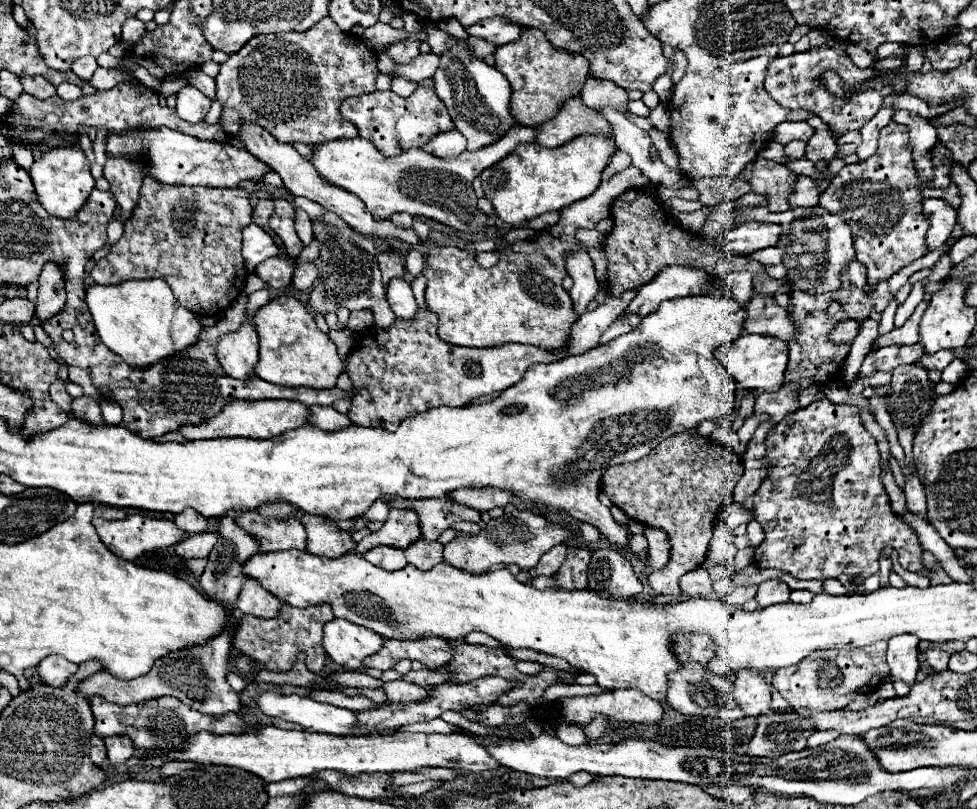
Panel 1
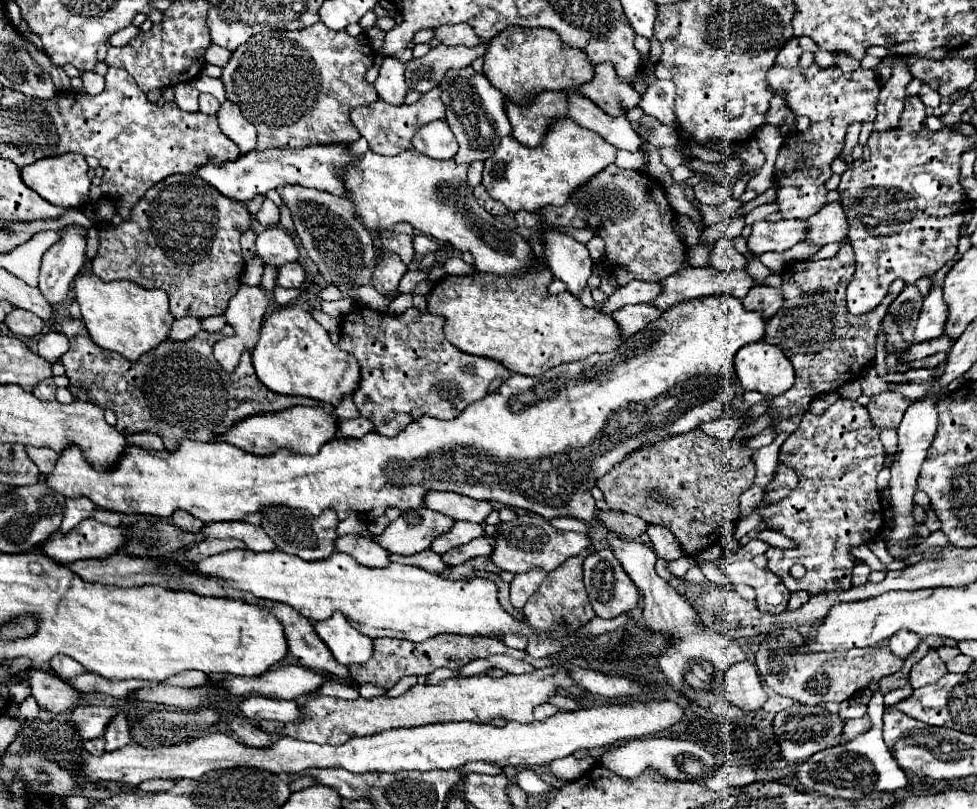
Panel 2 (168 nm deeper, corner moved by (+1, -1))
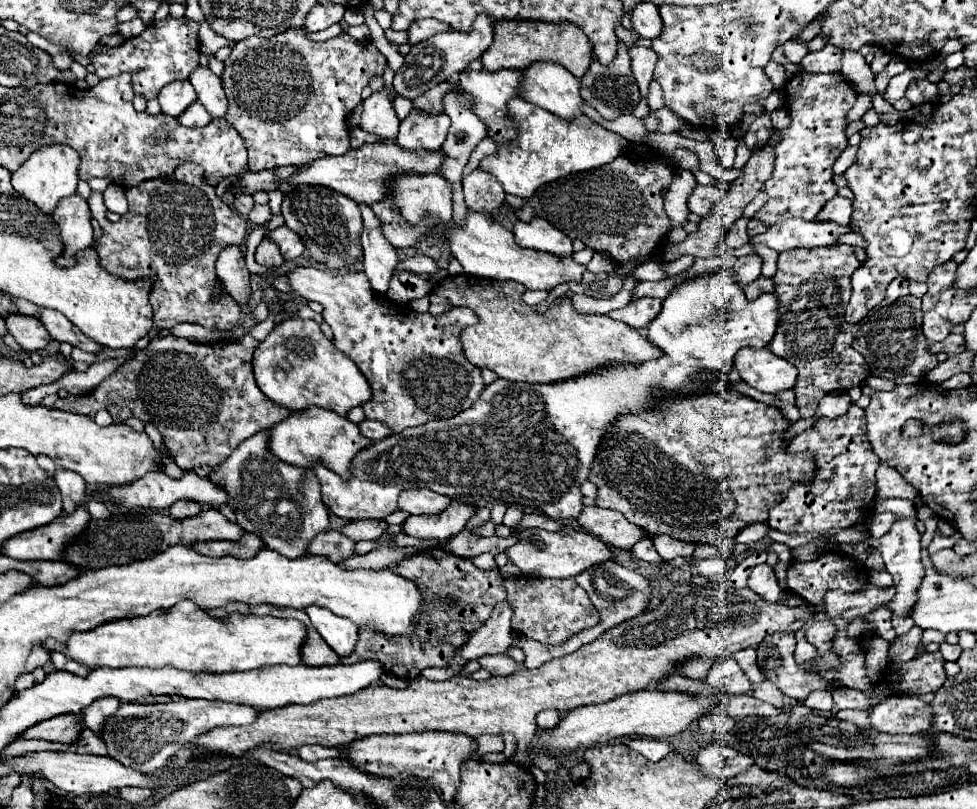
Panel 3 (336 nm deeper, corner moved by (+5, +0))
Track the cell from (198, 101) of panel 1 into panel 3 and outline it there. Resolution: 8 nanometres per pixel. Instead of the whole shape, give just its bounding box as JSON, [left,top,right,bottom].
[158,80,196,116]

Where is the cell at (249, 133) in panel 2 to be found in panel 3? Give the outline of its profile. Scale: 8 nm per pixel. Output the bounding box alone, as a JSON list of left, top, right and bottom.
[188,66,228,118]

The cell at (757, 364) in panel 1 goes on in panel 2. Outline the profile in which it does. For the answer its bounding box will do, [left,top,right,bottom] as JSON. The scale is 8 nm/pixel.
[736,341,794,397]

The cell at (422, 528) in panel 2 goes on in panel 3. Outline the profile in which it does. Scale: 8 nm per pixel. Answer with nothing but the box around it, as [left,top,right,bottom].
[404,500,474,538]

